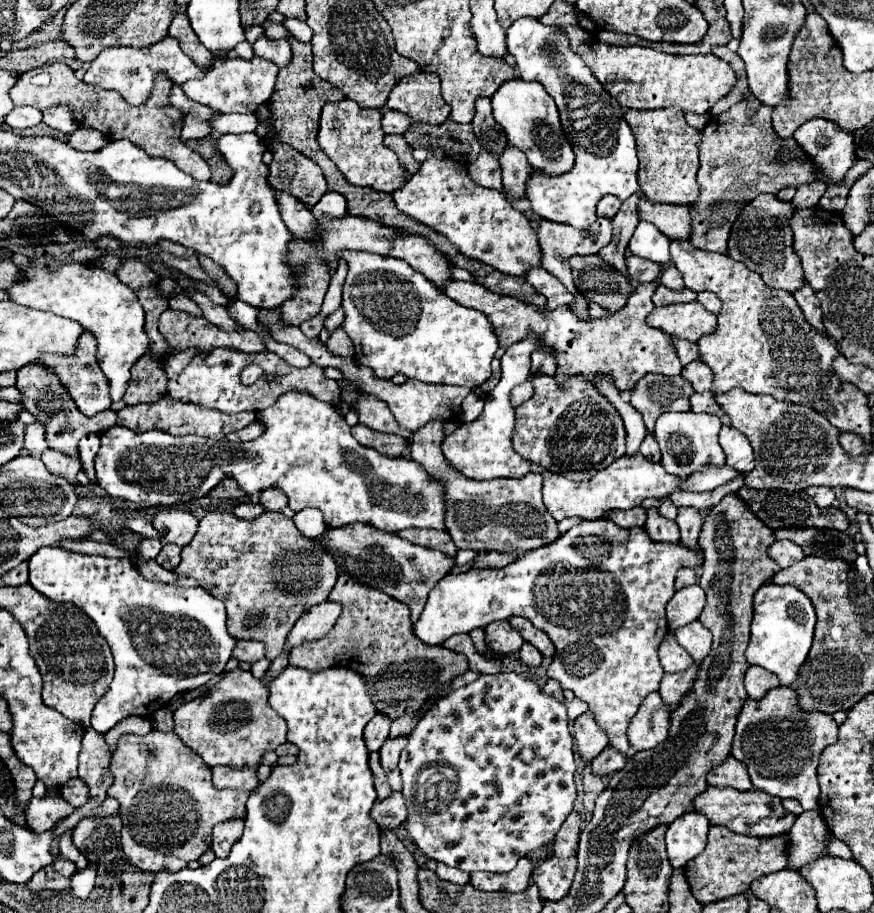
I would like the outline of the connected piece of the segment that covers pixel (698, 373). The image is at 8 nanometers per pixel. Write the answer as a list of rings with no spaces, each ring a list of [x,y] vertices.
[[[688,364],[684,366],[682,374],[696,392],[704,392],[712,388],[712,370],[706,364]]]

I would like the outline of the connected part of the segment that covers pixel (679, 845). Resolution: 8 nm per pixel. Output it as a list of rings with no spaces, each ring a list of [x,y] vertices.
[[[690,812],[674,820],[666,830],[666,850],[668,860],[674,870],[682,870],[686,862],[698,856],[706,846],[708,834],[708,818],[698,812]]]

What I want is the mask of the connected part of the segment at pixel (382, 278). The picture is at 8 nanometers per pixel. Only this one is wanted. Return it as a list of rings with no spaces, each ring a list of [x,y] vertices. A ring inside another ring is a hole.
[[[344,250],[342,256],[348,260],[348,276],[344,282],[344,300],[342,300],[342,308],[344,308],[344,322],[342,322],[342,330],[350,336],[350,340],[354,342],[354,358],[364,364],[370,366],[374,370],[374,374],[378,378],[392,378],[394,374],[404,374],[406,378],[414,378],[420,382],[428,382],[428,384],[458,384],[458,386],[468,386],[468,388],[478,388],[482,382],[486,382],[490,378],[490,362],[494,352],[498,350],[498,340],[496,340],[496,332],[492,332],[492,324],[488,320],[486,314],[478,312],[478,310],[470,310],[460,306],[458,302],[454,302],[452,298],[448,298],[444,292],[440,292],[430,280],[426,280],[420,272],[416,272],[414,268],[410,268],[404,260],[398,258],[388,258],[388,256],[380,256],[380,254],[370,254],[370,252],[354,252],[352,250]]]

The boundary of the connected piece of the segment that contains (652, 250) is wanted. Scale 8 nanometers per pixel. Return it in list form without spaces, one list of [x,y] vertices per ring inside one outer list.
[[[641,220],[630,239],[628,248],[635,256],[658,260],[658,262],[668,262],[670,260],[668,244],[670,244],[670,240],[662,232],[653,224]]]

